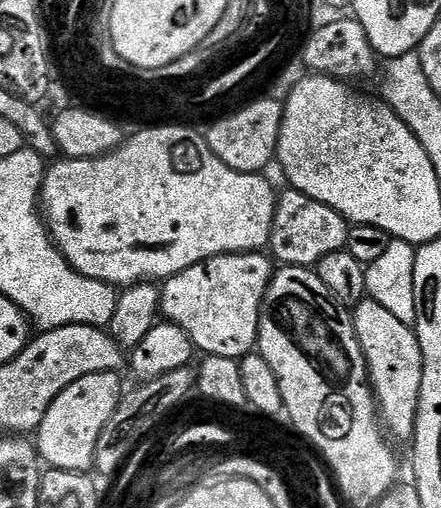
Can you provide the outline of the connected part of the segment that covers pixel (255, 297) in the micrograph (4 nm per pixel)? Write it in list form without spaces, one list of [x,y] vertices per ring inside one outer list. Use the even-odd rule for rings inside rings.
[[[259,251],[210,257],[163,280],[159,314],[181,327],[197,352],[241,360],[257,350],[260,310],[273,274],[273,260]]]

